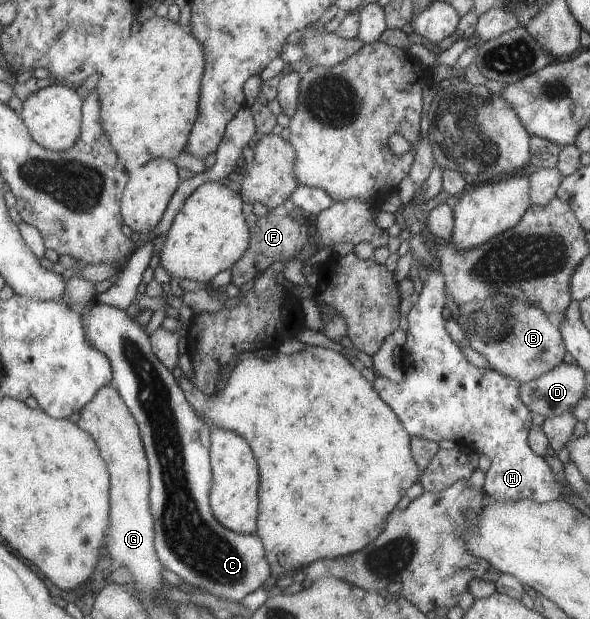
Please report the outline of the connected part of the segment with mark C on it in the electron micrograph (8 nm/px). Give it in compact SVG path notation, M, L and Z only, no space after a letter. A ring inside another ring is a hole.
M90 300L88 311L84 312L83 328L92 347L104 354L112 370L111 383L119 393L121 400L128 405L129 412L139 425L140 437L148 460L150 482L151 514L154 518L154 546L157 558L163 568L177 574L185 585L205 591L218 599L232 603L253 592L271 574L268 561L264 557L263 541L255 532L249 534L236 533L225 528L212 515L211 501L208 496L212 488L211 457L211 425L203 418L195 416L188 399L183 398L180 386L169 374L169 369L161 364L160 359L152 351L148 335L143 327L116 306L101 304Z

